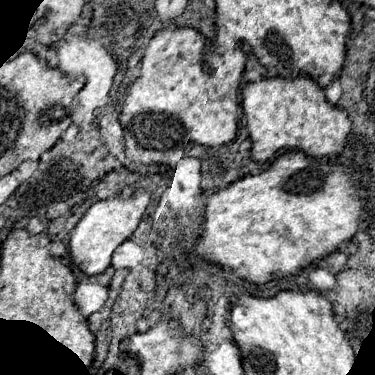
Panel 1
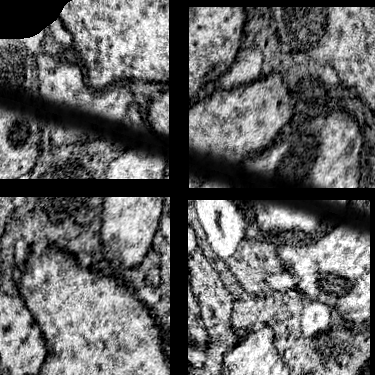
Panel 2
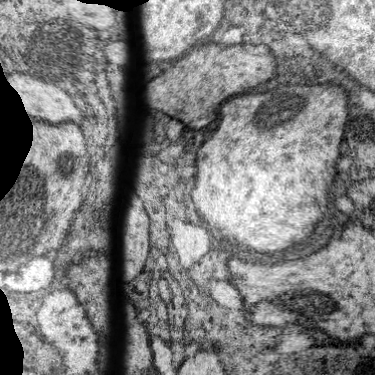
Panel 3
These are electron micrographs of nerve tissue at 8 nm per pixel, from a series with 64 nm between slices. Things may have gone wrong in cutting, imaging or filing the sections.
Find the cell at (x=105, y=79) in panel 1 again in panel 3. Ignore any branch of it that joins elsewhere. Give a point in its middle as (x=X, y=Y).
(x=28, y=96)

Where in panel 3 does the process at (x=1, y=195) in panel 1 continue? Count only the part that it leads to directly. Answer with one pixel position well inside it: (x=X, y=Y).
(x=37, y=275)

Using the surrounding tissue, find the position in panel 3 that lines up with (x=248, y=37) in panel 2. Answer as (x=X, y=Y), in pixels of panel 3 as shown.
(x=230, y=12)

